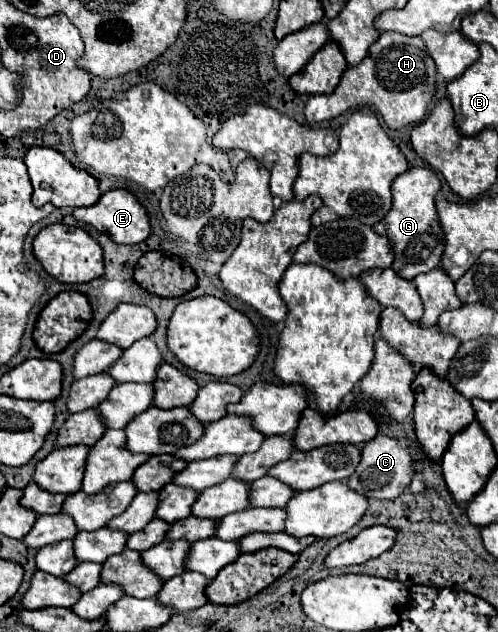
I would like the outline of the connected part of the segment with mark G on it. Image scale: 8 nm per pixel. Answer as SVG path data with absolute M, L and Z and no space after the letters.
M410 168L392 182L392 208L390 212L372 226L380 236L386 236L394 250L392 270L404 278L414 280L418 274L426 274L440 266L444 250L444 232L436 218L434 196L440 190L440 178L432 168Z

